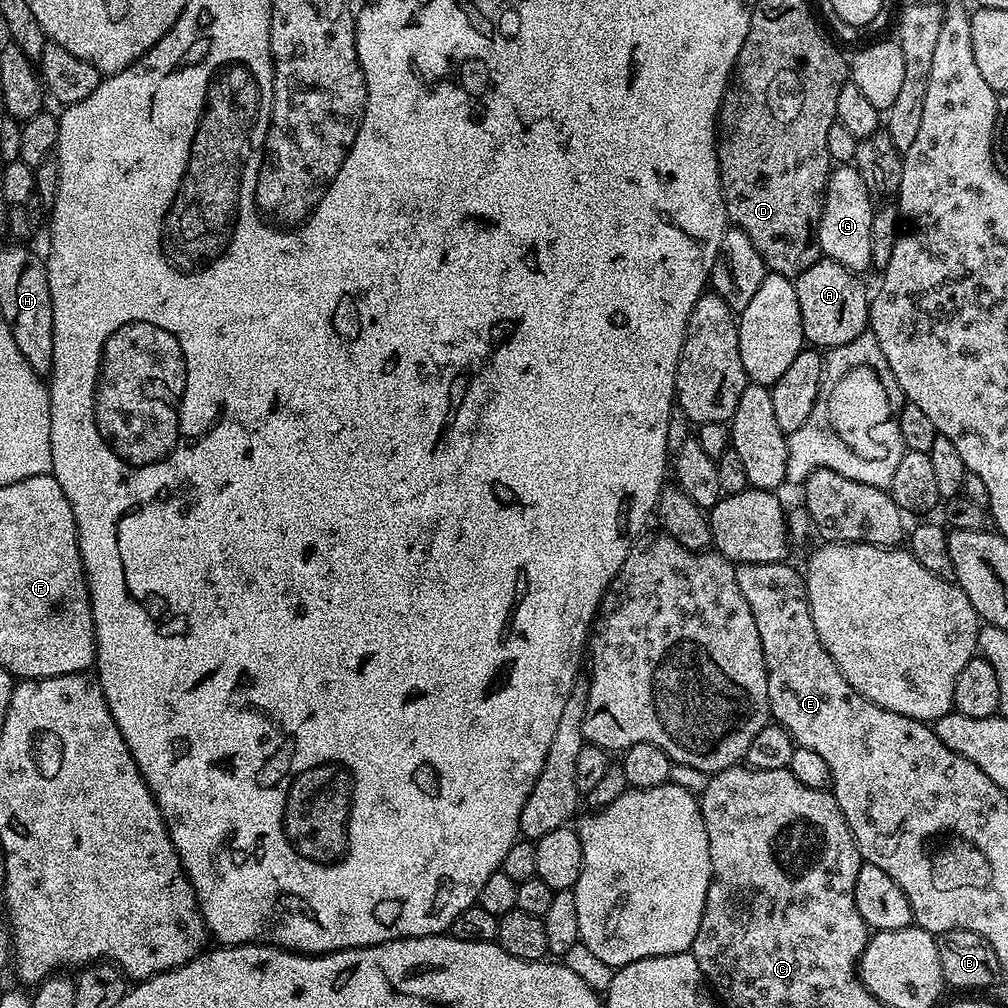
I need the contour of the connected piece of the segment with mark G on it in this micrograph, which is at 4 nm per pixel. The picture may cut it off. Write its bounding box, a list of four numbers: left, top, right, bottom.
[816,166,874,274]

